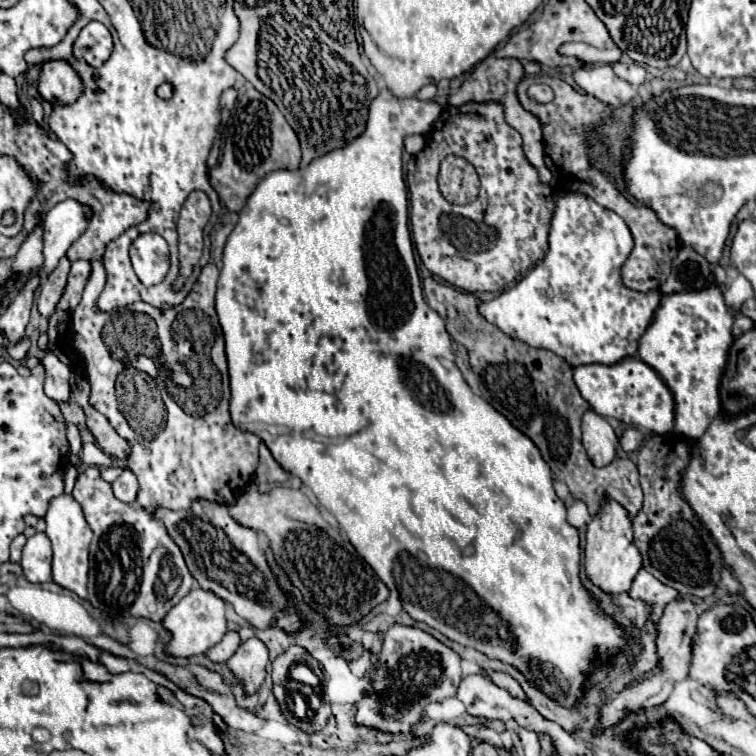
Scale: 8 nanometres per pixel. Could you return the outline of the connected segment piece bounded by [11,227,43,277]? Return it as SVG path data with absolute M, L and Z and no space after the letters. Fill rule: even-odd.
M37 227L21 245L19 253L15 255L15 263L13 263L13 277L15 275L23 275L23 273L31 273L37 271L43 265L43 255L41 255L43 243L41 243L41 227Z

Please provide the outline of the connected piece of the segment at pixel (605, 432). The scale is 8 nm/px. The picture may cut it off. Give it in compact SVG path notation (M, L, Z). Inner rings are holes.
M587 411L581 421L583 431L583 447L595 467L605 467L613 461L617 449L617 435L611 425L597 415L595 411Z

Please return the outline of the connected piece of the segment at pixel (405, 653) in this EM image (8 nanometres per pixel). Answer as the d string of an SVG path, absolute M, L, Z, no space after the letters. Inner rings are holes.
M393 625L385 633L377 667L371 665L365 675L371 689L355 703L355 723L391 735L413 735L415 727L423 721L423 707L443 701L445 697L455 697L459 679L463 679L459 661L461 657L453 649L445 647L429 633L415 627Z

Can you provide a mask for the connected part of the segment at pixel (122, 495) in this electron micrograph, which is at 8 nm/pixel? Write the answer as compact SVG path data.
M123 469L123 473L111 483L113 495L123 503L133 503L139 495L139 481L131 469Z

